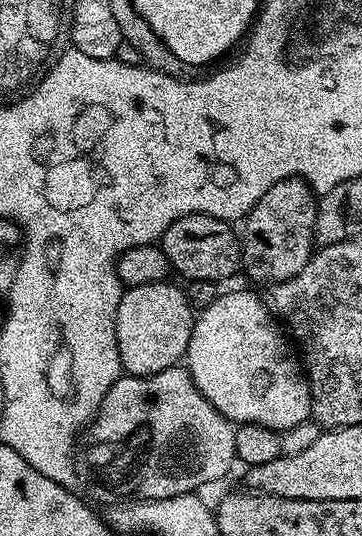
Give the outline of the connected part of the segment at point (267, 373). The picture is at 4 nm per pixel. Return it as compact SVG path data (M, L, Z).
M223 291L207 308L195 315L192 338L186 347L184 367L190 373L198 393L224 419L235 425L259 424L281 434L292 426L300 426L300 422L311 419L310 383L306 381L303 365L296 352L294 357L293 351L295 349L287 333L272 315L267 301L265 304L254 292Z

